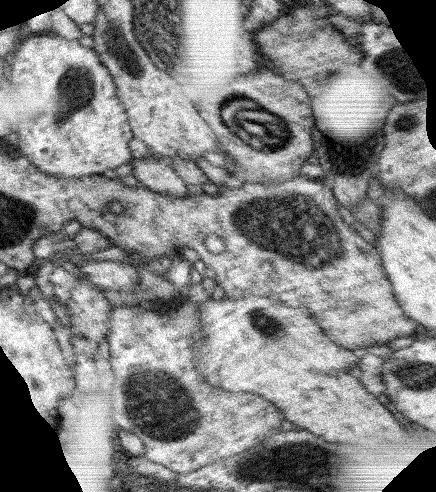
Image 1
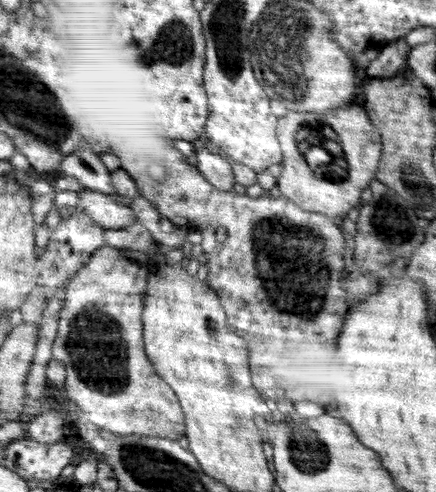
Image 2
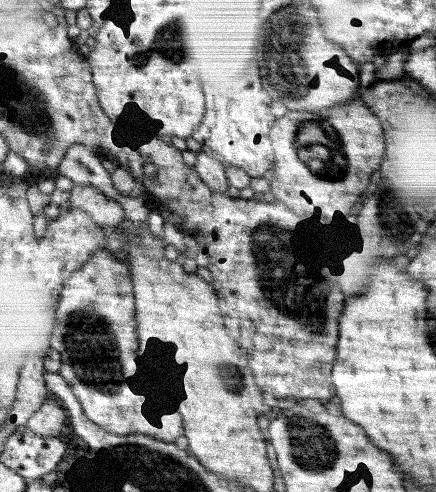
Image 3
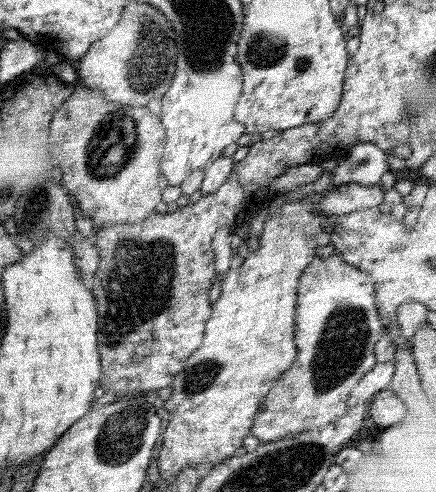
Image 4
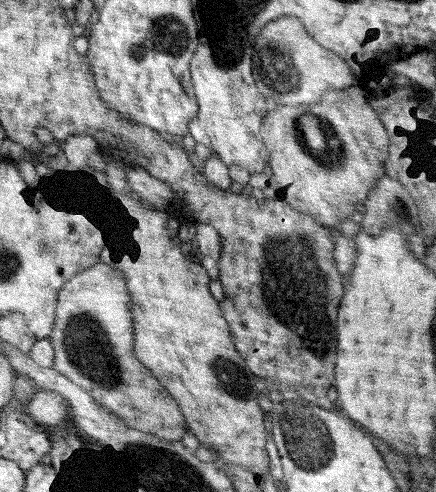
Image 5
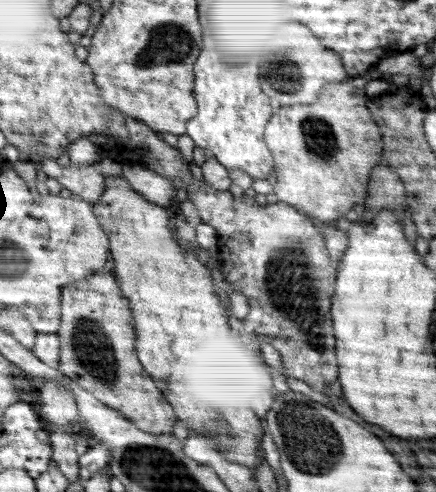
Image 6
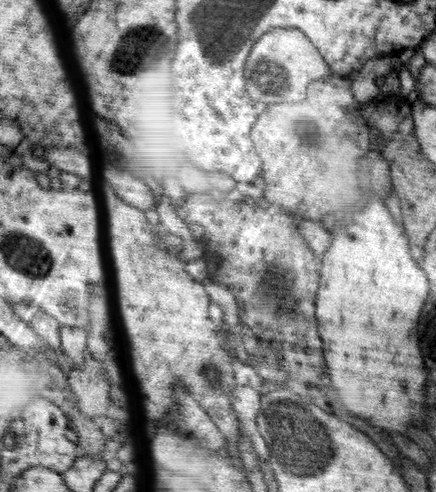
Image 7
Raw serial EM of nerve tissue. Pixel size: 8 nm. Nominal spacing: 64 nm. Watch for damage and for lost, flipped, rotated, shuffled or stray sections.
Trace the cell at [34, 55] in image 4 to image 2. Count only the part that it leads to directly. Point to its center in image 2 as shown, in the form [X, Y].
[422, 60]

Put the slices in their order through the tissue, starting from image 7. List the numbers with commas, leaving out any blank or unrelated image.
7, 6, 5, 4, 3, 2, 1

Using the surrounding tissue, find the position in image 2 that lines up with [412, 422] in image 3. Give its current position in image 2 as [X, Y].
[406, 420]

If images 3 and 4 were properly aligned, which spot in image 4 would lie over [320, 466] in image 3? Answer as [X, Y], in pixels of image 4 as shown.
[113, 458]

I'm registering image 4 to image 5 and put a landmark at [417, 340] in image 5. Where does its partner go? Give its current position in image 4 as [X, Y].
[20, 332]

